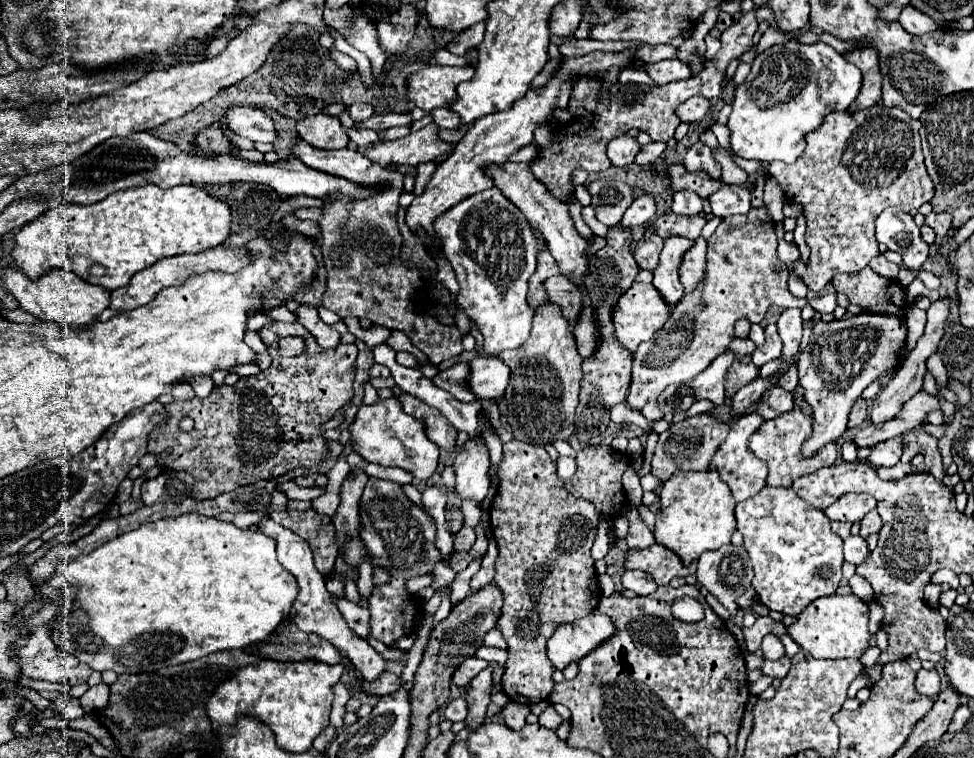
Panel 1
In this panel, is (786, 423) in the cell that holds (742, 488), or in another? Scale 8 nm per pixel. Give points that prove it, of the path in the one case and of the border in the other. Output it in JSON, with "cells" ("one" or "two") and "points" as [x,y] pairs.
{"cells":"two","points":[[760,425],[749,436],[748,447],[758,459],[764,460],[764,463],[767,465],[768,476],[766,486]]}

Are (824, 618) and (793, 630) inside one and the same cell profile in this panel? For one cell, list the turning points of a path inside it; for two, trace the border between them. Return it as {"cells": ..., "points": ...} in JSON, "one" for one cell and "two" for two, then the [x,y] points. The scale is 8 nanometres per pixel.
{"cells":"one","points":[[810,632]]}

